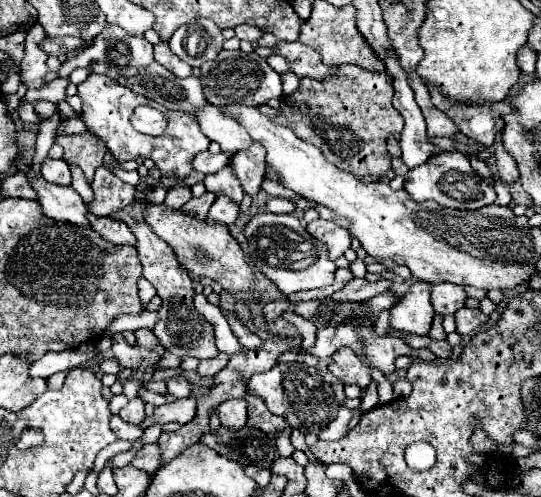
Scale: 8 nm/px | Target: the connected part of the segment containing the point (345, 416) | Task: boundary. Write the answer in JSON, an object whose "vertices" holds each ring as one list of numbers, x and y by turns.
{"vertices":[[340,407,336,419,318,434,319,440,334,441,341,439,346,434,348,424,352,417,353,413,350,409]]}

